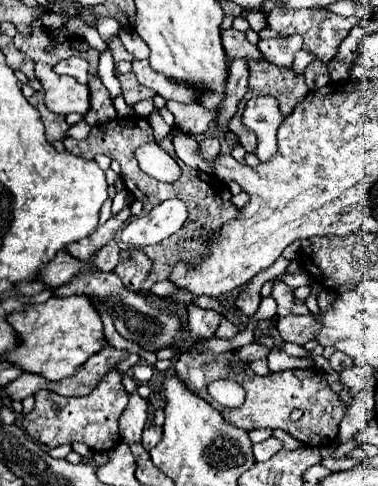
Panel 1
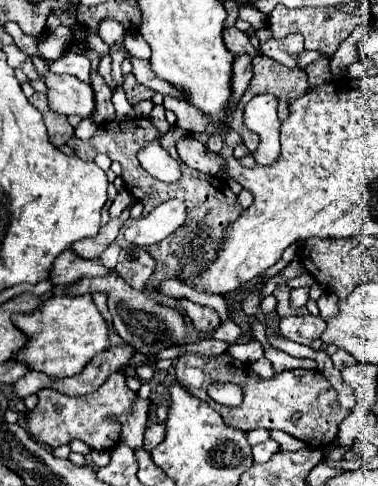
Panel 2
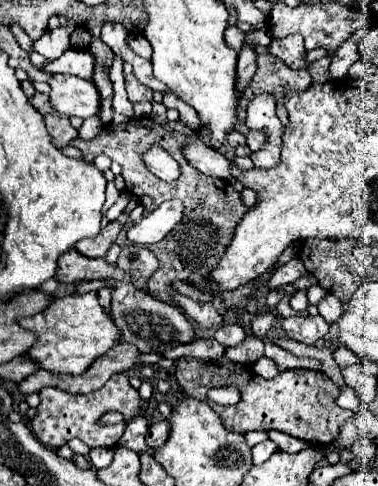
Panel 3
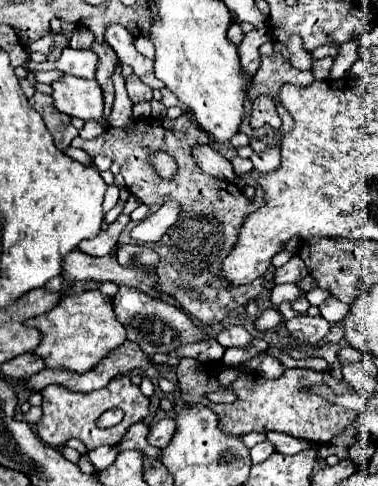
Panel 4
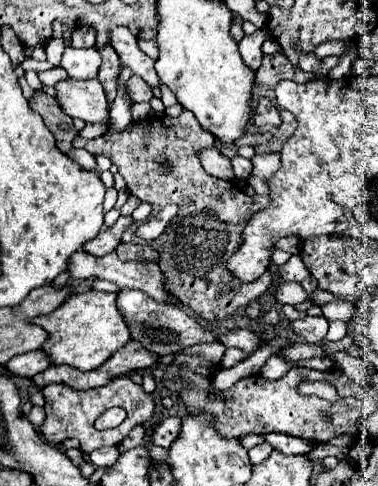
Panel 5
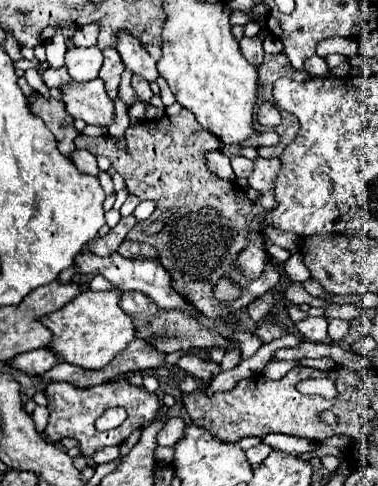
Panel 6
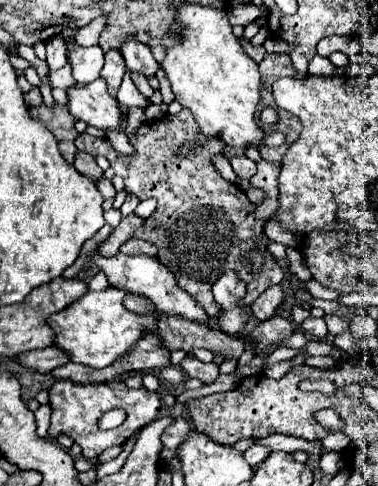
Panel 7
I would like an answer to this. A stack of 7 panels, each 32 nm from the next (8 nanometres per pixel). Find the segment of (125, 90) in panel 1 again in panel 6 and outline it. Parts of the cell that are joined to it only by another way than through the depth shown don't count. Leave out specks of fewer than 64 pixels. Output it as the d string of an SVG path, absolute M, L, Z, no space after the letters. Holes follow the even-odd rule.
M134 74L134 76L132 76L132 88L134 88L138 100L150 102L150 98L152 98L152 90L150 90L150 84L148 84L144 78L140 78L140 76Z

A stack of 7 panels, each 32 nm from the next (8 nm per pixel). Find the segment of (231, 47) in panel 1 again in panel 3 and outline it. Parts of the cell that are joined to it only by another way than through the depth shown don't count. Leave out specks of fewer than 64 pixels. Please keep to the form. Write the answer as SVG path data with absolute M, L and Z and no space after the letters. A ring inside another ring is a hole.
M238 26L226 28L224 38L226 38L226 44L232 46L232 50L236 50L236 52L240 52L240 48L246 44L246 34Z

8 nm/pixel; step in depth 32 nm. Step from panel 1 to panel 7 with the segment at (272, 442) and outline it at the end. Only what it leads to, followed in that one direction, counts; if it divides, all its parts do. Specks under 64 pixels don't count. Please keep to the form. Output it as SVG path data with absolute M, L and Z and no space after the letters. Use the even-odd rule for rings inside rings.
M254 444L252 448L248 448L246 452L244 452L244 458L248 460L248 464L252 466L252 468L256 468L266 456L270 454L270 448L268 446L262 446L262 444Z

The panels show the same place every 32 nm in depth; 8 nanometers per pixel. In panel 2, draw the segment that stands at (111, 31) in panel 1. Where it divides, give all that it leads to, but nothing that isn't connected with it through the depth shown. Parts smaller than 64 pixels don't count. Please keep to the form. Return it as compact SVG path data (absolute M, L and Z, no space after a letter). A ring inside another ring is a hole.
M102 20L100 22L100 28L98 28L98 34L100 38L106 42L106 44L116 44L116 42L122 42L122 36L124 36L124 26L118 24L116 20Z

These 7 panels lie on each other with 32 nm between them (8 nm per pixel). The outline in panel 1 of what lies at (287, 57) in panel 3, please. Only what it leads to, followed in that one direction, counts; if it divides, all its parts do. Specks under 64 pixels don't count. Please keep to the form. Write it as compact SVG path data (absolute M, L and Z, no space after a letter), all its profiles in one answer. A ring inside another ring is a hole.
M294 34L283 38L260 38L260 52L276 66L292 66L296 52L302 49L303 39Z

